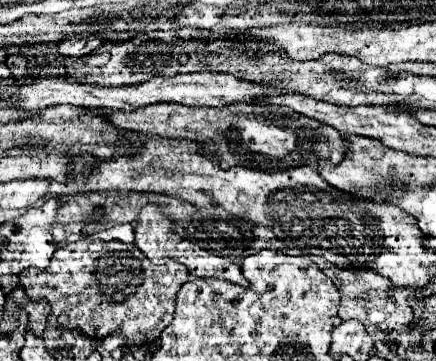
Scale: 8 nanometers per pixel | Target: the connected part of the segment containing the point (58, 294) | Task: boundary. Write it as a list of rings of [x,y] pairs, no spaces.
[[[80,236],[76,242],[58,248],[46,270],[26,268],[20,274],[20,286],[32,300],[46,298],[50,302],[50,320],[48,328],[56,326],[56,316],[66,312],[70,316],[68,328],[78,328],[88,338],[104,338],[114,330],[122,330],[130,344],[152,344],[160,338],[160,332],[172,322],[176,294],[180,286],[189,280],[187,268],[174,260],[168,264],[156,265],[148,258],[124,256],[124,244],[118,240],[98,240],[96,236]]]

